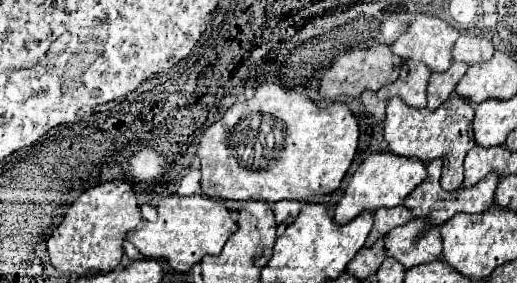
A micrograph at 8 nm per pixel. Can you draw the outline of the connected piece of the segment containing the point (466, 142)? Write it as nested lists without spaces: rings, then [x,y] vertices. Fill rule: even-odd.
[[[392,98],[386,106],[386,120],[384,120],[384,140],[388,144],[388,152],[404,158],[416,158],[424,164],[440,158],[444,162],[442,166],[442,178],[440,186],[448,192],[462,186],[464,178],[464,156],[474,146],[472,138],[472,118],[474,118],[474,106],[464,98],[448,98],[438,110],[430,112],[426,108],[410,108],[400,98]]]

